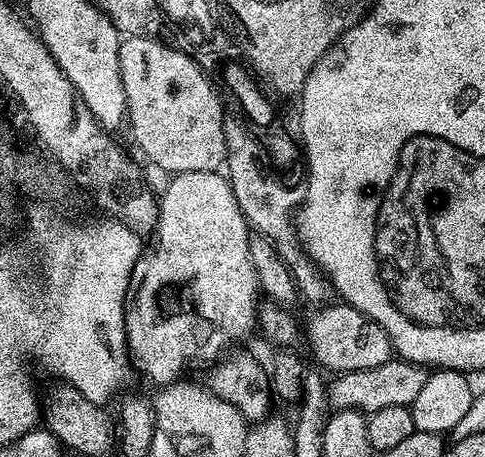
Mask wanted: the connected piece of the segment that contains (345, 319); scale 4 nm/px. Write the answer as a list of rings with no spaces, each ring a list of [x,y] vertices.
[[[337,302],[314,312],[317,313],[310,318],[305,332],[309,335],[309,348],[313,351],[314,358],[322,364],[320,367],[326,373],[371,370],[371,366],[383,366],[383,362],[394,355],[393,345],[389,343],[385,331],[351,305]]]

